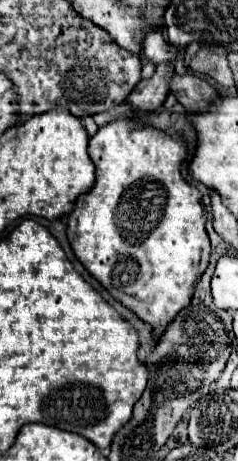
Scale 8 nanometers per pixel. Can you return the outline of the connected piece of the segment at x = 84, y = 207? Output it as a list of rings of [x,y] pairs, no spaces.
[[[113,119],[111,123],[99,127],[99,131],[89,139],[89,157],[91,161],[95,163],[97,171],[97,181],[91,189],[91,193],[83,193],[77,197],[77,203],[75,203],[75,209],[71,211],[69,215],[69,223],[67,223],[67,237],[69,237],[69,243],[77,255],[77,259],[85,265],[85,269],[113,295],[117,297],[125,307],[129,307],[133,313],[137,313],[143,321],[147,321],[149,325],[169,325],[175,315],[189,305],[191,301],[191,295],[193,295],[193,289],[197,285],[197,281],[201,279],[203,271],[207,269],[207,263],[209,263],[209,237],[207,237],[207,231],[205,231],[205,221],[207,221],[207,215],[203,211],[203,203],[201,203],[201,193],[185,183],[185,179],[181,177],[181,163],[183,159],[187,157],[187,143],[183,139],[183,135],[167,135],[163,133],[161,129],[155,129],[155,127],[133,127],[133,129],[127,129],[127,119]]]

